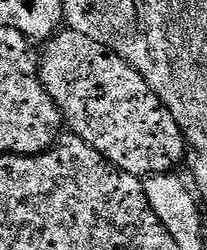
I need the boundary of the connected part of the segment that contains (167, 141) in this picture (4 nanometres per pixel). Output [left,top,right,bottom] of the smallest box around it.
[37,28,184,175]

